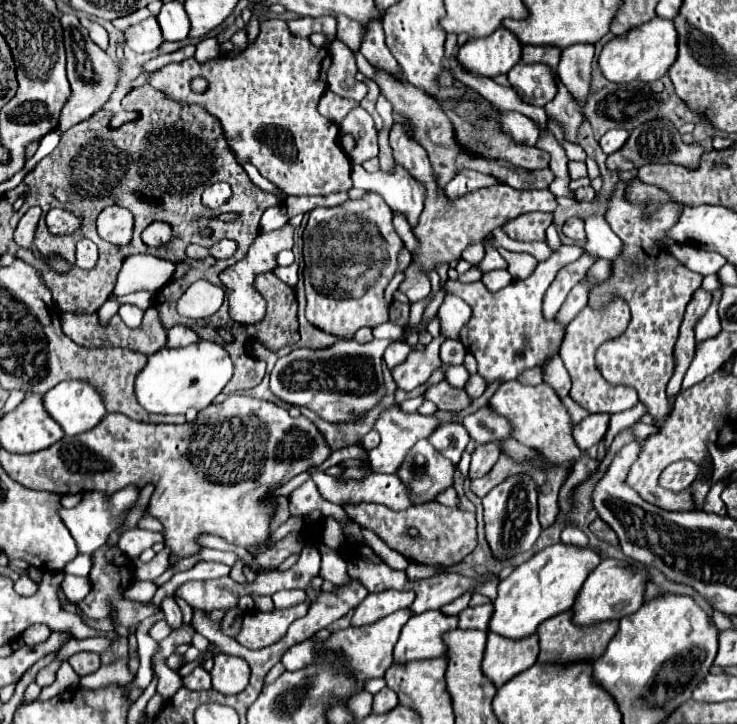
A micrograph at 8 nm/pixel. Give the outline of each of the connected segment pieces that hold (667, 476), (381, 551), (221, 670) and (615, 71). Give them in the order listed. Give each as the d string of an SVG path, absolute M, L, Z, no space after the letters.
M677 461L677 463L669 465L659 477L659 485L663 489L677 491L677 493L685 491L693 481L695 481L695 465L693 465L693 461Z
M363 529L363 537L365 537L365 541L369 541L369 545L371 545L371 549L373 549L375 554L381 557L389 567L394 570L406 570L409 561L397 551L389 548L373 531Z
M219 653L215 657L215 667L211 671L213 689L217 689L223 695L241 693L249 683L249 675L251 675L251 669L247 661Z
M655 17L653 21L631 29L627 35L613 37L599 55L599 67L603 75L613 83L629 81L657 81L667 75L669 67L677 59L677 31L673 21Z

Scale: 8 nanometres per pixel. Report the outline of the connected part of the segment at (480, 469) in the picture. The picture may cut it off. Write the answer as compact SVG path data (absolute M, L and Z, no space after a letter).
M495 443L477 445L477 449L473 451L471 467L469 467L469 479L487 475L491 471L491 467L497 463L497 459L499 459L499 447Z

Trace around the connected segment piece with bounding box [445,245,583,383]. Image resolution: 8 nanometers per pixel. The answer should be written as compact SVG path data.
M563 245L547 261L541 261L533 271L533 275L529 275L523 281L513 281L497 293L491 293L489 289L485 289L481 281L459 283L449 279L445 283L445 293L459 295L471 307L471 319L465 323L465 327L461 327L459 341L465 345L469 353L475 355L479 363L479 375L485 377L487 383L515 379L517 373L521 373L523 369L541 365L545 357L549 357L549 353L561 347L565 327L557 325L555 319L545 321L541 313L541 303L557 271L577 261L581 253L583 249L579 245Z

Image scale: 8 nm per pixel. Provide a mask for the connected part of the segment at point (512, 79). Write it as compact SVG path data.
M519 63L509 73L509 85L529 103L545 105L557 95L555 71L543 63Z

